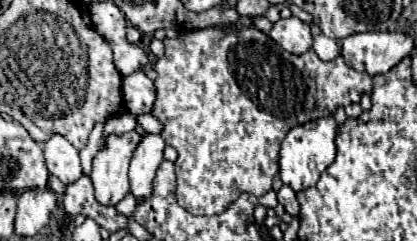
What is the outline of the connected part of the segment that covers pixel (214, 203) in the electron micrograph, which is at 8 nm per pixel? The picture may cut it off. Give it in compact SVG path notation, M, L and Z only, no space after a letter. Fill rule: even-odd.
M239 24L235 28L189 30L177 38L165 38L163 44L165 56L161 56L155 64L159 76L157 98L151 114L163 124L163 140L179 152L179 158L175 160L177 202L191 214L213 216L225 212L241 192L255 196L269 192L271 180L279 172L281 142L291 128L329 116L337 106L359 102L361 94L371 92L371 76L349 68L341 58L321 62L313 50L295 56L279 50L275 40L253 26ZM217 32L227 34L217 40ZM321 80L331 80L331 90L319 88L319 84L323 84Z

